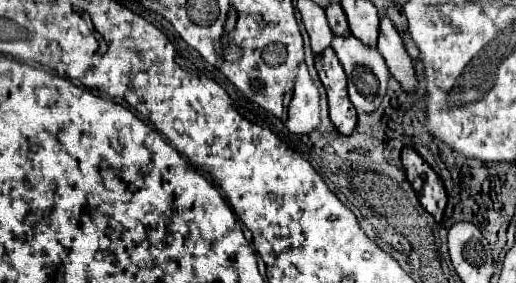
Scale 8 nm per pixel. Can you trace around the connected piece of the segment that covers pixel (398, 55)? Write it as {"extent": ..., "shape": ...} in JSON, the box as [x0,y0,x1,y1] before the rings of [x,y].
{"extent":[378,18,418,94],"shape":[[[380,18],[380,38],[378,38],[378,52],[386,60],[386,66],[390,68],[390,74],[400,82],[402,90],[406,94],[414,94],[418,88],[416,72],[412,66],[412,60],[402,44],[400,34],[392,26],[388,18]]]}

